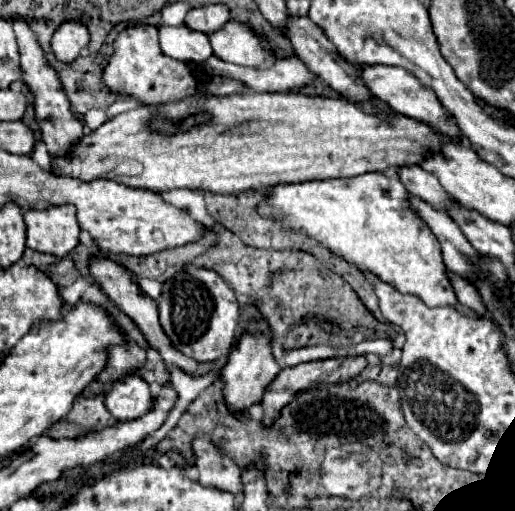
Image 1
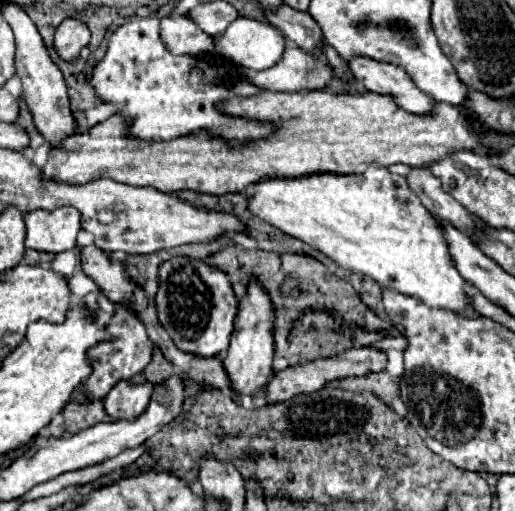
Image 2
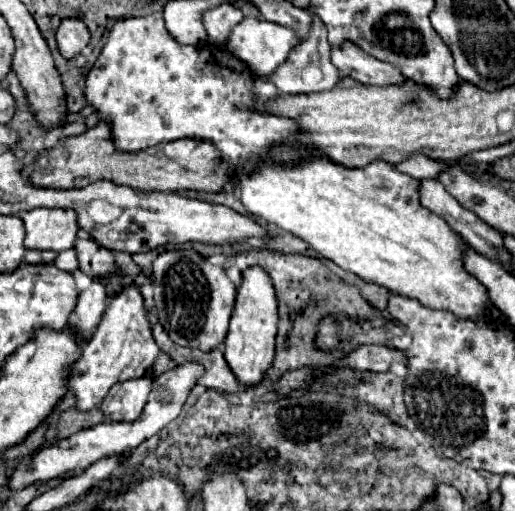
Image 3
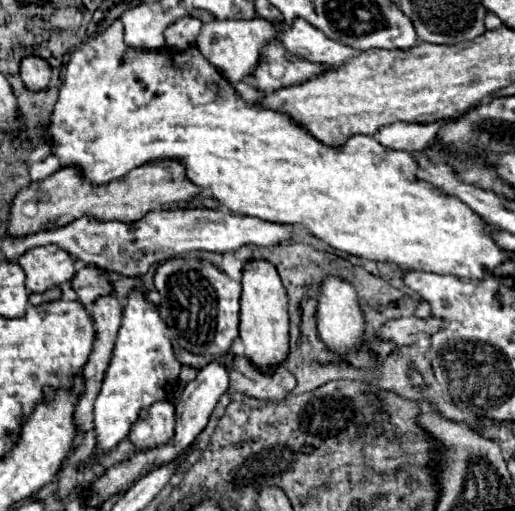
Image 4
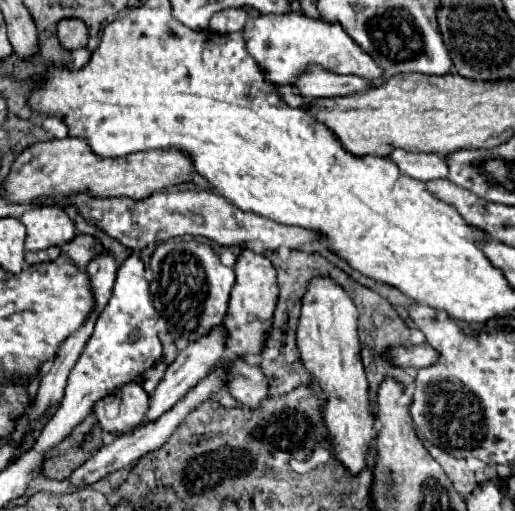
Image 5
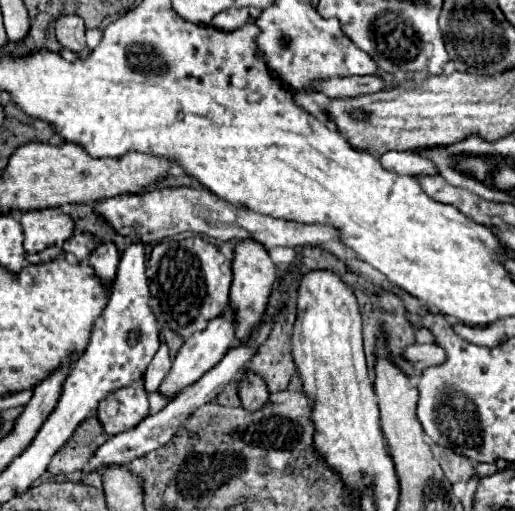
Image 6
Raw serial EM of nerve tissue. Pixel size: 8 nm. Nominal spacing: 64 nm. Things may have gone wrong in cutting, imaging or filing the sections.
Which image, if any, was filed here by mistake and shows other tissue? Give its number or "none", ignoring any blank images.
none

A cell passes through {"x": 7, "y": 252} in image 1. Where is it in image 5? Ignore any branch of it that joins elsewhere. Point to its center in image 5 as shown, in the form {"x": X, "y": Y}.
{"x": 3, "y": 240}

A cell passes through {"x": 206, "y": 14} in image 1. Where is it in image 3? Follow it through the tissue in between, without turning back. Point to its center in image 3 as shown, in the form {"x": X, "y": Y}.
{"x": 219, "y": 22}

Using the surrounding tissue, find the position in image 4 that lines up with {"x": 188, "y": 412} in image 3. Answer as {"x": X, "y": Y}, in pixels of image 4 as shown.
{"x": 218, "y": 422}

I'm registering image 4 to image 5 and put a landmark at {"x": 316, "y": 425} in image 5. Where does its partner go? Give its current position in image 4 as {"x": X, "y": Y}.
{"x": 346, "y": 411}

